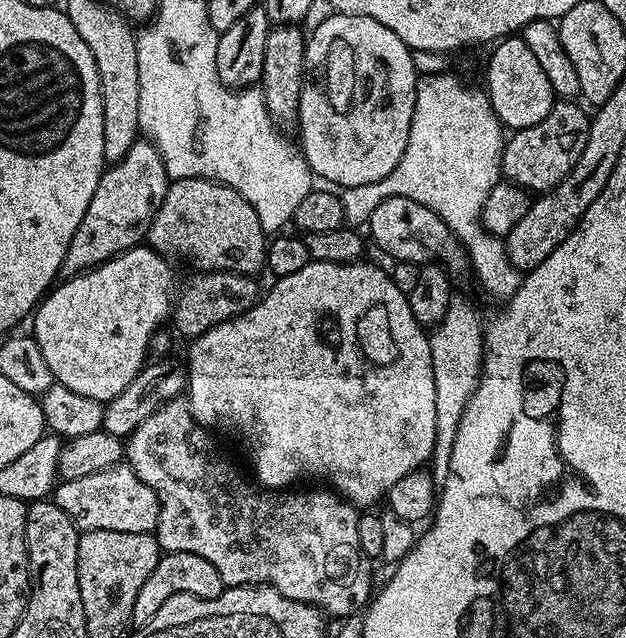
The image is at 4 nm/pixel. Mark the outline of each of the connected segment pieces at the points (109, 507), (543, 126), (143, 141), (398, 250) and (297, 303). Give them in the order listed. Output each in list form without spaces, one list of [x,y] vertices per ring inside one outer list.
[[[127,462],[98,470],[98,474],[86,474],[86,478],[60,480],[54,489],[54,502],[84,532],[118,530],[122,534],[146,534],[155,533],[158,526],[158,494],[134,474]]]
[[[560,98],[553,103],[550,114],[538,126],[515,129],[505,139],[502,166],[503,179],[529,194],[543,194],[558,186],[572,170],[586,149],[589,113],[584,113],[572,98]]]
[[[138,138],[130,150],[126,150],[126,158],[116,164],[108,164],[100,175],[98,190],[94,190],[94,198],[90,198],[90,206],[86,206],[86,214],[82,214],[82,226],[78,226],[78,230],[74,230],[74,238],[70,238],[66,258],[60,267],[60,276],[79,276],[89,268],[105,264],[120,252],[137,247],[147,237],[154,214],[158,214],[158,206],[162,206],[162,198],[166,198],[169,183],[170,177],[166,174],[166,166],[156,145],[147,138]]]
[[[391,196],[374,210],[374,214],[368,219],[367,231],[372,231],[372,240],[385,252],[392,256],[393,261],[410,260],[421,266],[435,262],[443,266],[449,273],[469,271],[468,253],[464,245],[460,244],[455,234],[442,222],[442,218],[434,210],[426,210],[418,202],[411,198]]]
[[[309,259],[306,266],[302,266],[302,270],[298,270],[298,274],[286,274],[279,277],[275,281],[276,285],[272,289],[265,291],[257,300],[250,310],[240,313],[232,320],[222,322],[218,326],[214,326],[210,330],[206,330],[206,334],[195,337],[191,341],[192,344],[188,348],[188,360],[186,359],[186,367],[188,370],[188,386],[186,389],[186,399],[188,408],[192,411],[192,417],[196,419],[197,424],[201,428],[215,430],[215,428],[229,428],[232,432],[240,432],[240,436],[244,439],[246,447],[252,451],[252,464],[256,467],[256,476],[261,485],[268,490],[288,490],[293,487],[295,480],[325,480],[327,487],[331,491],[341,495],[345,500],[349,500],[357,506],[376,506],[376,504],[387,497],[388,491],[394,486],[394,482],[406,478],[412,472],[419,472],[432,459],[432,451],[434,450],[434,438],[436,437],[436,415],[434,414],[434,366],[432,365],[432,355],[430,354],[430,336],[426,331],[425,325],[416,321],[414,314],[410,310],[410,302],[407,295],[398,290],[398,286],[394,286],[391,275],[387,271],[384,272],[376,264],[356,264],[360,262],[341,262],[339,260],[314,260]]]

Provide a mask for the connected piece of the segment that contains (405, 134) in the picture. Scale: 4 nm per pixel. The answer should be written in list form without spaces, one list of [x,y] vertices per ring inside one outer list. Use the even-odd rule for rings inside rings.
[[[336,12],[335,15],[330,16],[326,21],[323,21],[320,26],[310,32],[307,41],[306,62],[304,63],[307,82],[302,86],[302,94],[300,95],[300,119],[298,121],[298,133],[300,132],[298,144],[304,153],[306,162],[319,179],[321,176],[322,179],[329,180],[332,184],[337,184],[337,186],[332,186],[335,186],[340,190],[349,188],[350,186],[366,186],[366,182],[378,182],[382,178],[386,178],[386,174],[390,174],[390,170],[394,170],[394,166],[398,166],[398,158],[402,158],[402,150],[406,150],[406,138],[410,138],[410,118],[414,118],[414,98],[416,97],[416,82],[418,79],[418,73],[415,70],[414,62],[411,61],[413,49],[408,48],[406,42],[402,42],[402,38],[398,38],[398,34],[394,34],[394,30],[386,30],[386,26],[382,26],[382,22],[374,22],[374,18],[355,16],[354,14],[346,14],[345,12]]]

